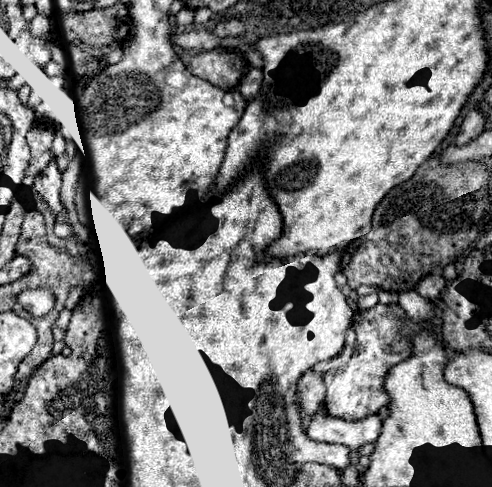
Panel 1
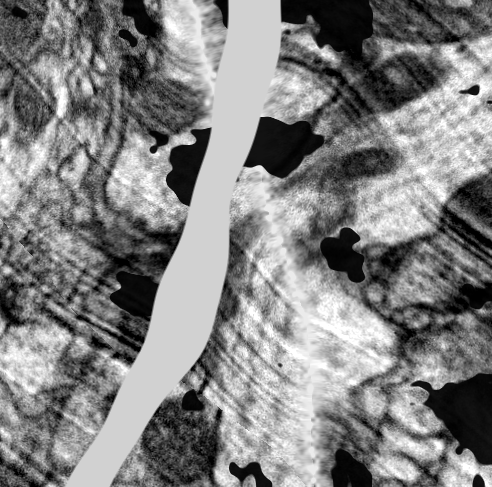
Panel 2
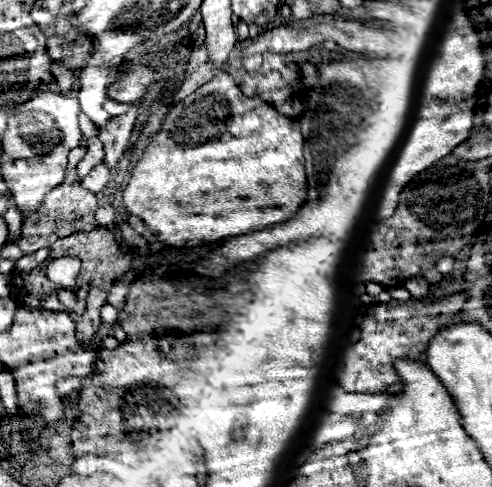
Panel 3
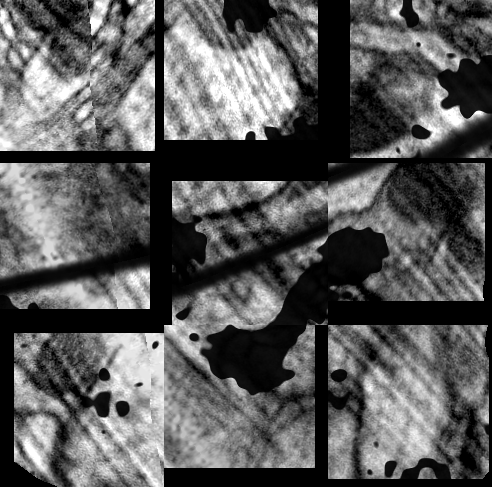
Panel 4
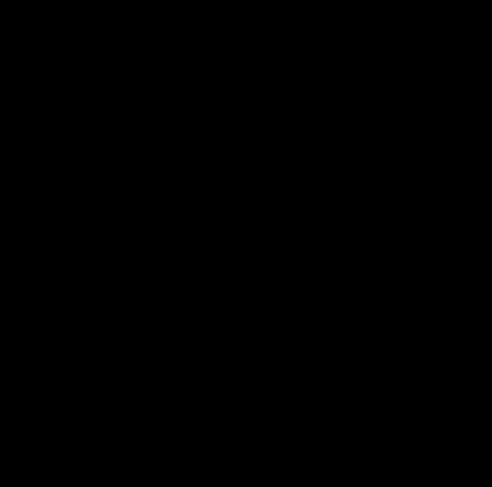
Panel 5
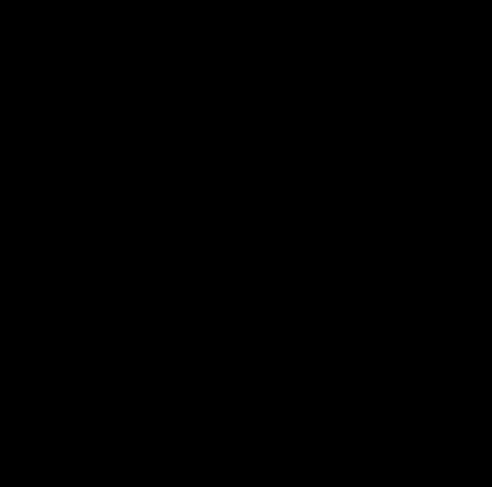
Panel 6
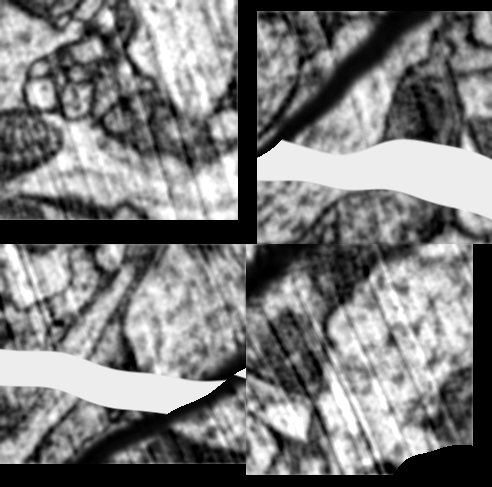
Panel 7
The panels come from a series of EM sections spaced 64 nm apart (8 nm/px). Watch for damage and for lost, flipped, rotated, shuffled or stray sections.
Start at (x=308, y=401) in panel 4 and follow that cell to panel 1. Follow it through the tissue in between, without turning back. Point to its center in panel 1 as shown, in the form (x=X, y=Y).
(x=354, y=433)

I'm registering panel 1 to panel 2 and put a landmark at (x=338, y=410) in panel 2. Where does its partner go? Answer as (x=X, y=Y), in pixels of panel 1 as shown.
(x=284, y=396)

